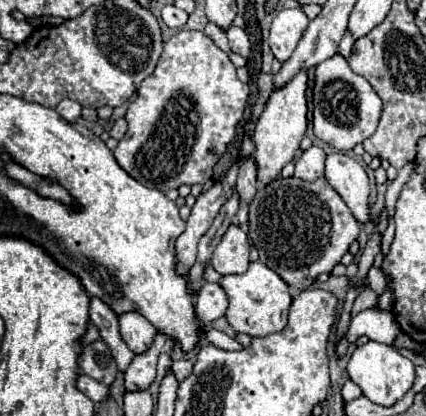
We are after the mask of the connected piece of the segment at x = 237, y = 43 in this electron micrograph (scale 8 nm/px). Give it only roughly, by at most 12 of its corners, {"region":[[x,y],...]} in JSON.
{"region":[[238,26],[226,30],[230,50],[248,58],[250,42]]}

